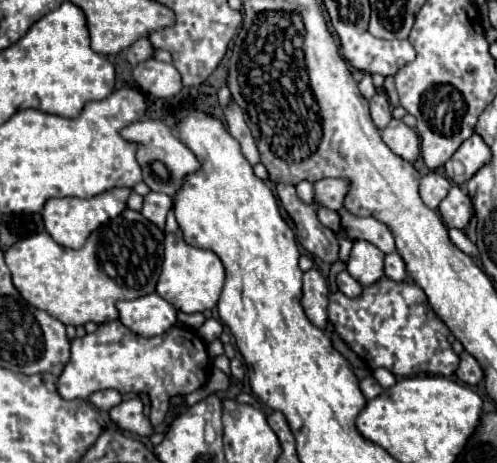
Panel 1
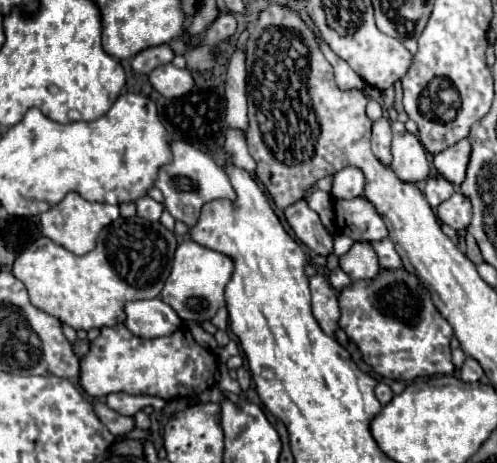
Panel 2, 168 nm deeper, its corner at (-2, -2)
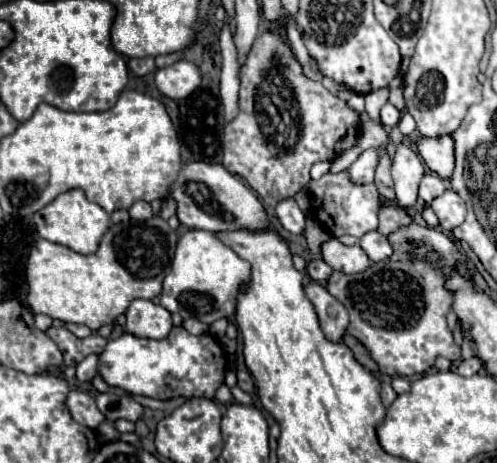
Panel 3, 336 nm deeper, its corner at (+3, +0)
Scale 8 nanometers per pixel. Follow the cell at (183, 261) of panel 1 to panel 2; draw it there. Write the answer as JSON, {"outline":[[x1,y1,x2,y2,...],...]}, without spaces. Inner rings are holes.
{"outline":[[182,241,174,253,172,271,162,289,162,301,168,303,184,321,208,321,224,305,224,287,232,277,232,259,206,249,194,241]]}

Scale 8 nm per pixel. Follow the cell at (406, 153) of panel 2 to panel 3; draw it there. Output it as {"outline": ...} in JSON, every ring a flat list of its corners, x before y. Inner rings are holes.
{"outline":[[399,145,393,157,393,181,399,207,409,209,417,203,417,187,423,173,425,173,423,159,407,145]]}

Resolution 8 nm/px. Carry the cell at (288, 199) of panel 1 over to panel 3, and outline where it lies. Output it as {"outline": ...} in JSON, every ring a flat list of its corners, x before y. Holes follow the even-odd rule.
{"outline":[[293,197,281,199,275,207,275,215,279,223,289,231,289,233,303,233,305,229,305,213,299,209,297,201]]}

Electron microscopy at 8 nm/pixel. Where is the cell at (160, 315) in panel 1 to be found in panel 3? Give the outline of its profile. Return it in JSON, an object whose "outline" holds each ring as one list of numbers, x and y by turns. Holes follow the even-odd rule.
{"outline":[[135,299,127,309,125,329,131,335,147,339,165,339,173,327,171,313,147,299]]}

